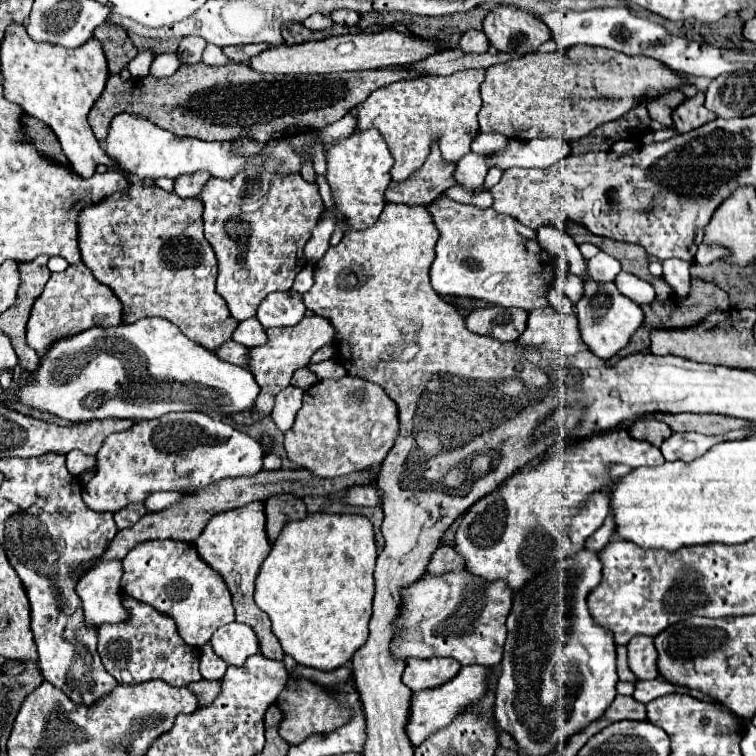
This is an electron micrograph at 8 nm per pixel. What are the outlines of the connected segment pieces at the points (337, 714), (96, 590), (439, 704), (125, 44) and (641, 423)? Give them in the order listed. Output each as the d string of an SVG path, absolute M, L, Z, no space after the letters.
M301 680L301 686L295 692L283 690L281 696L277 698L277 704L281 706L281 710L285 712L285 720L279 726L279 734L291 744L301 744L309 734L323 734L323 732L331 732L333 728L339 728L345 724L345 720L349 720L349 712L345 708L339 708L333 702L333 696L329 696L329 690L325 690L323 686L317 686L311 680Z
M115 560L97 564L79 578L75 592L81 598L83 616L89 626L99 626L103 622L121 622L127 618L117 588L117 584L121 582L121 574L121 562Z
M477 664L475 666L463 666L459 670L459 674L453 680L449 680L447 684L437 686L437 688L429 688L429 690L421 690L421 692L413 694L411 718L409 718L409 724L407 724L407 734L409 734L411 744L419 746L429 734L449 726L451 720L455 720L461 710L467 710L473 704L477 704L487 694L489 672L491 672L491 668L477 666Z
M101 24L95 30L93 38L99 40L101 46L103 46L103 52L107 56L107 64L109 64L111 74L119 74L137 56L137 50L135 50L133 42L129 40L127 32L119 26Z
M635 420L633 428L629 428L629 434L635 438L635 440L647 440L651 442L653 446L661 446L663 440L667 440L671 436L671 428L665 424L665 422L659 422L659 420Z

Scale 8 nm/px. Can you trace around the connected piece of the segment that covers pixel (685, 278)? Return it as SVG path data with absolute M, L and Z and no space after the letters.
M663 260L663 280L669 284L673 294L677 296L689 294L691 265L692 262L681 262L681 260Z

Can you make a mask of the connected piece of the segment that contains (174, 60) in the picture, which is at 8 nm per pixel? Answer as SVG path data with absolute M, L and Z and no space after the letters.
M161 54L161 56L155 56L149 68L149 76L165 78L165 76L171 76L179 66L181 66L181 60L177 58L177 54Z

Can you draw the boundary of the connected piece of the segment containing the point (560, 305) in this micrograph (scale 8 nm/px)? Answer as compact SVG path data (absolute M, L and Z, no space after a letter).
M551 288L551 290L549 290L549 302L551 302L561 314L573 314L573 304L571 304L571 300L569 300L565 294L561 294L561 288Z

